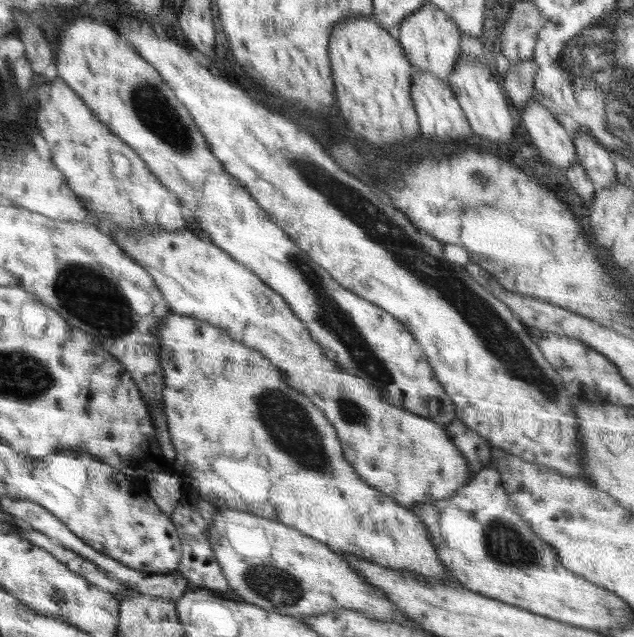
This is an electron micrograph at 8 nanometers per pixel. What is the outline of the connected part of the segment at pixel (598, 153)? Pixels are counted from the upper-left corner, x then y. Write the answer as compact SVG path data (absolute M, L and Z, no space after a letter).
M575 133L573 141L576 147L578 161L587 171L589 179L596 189L611 187L617 181L613 155L587 133Z

